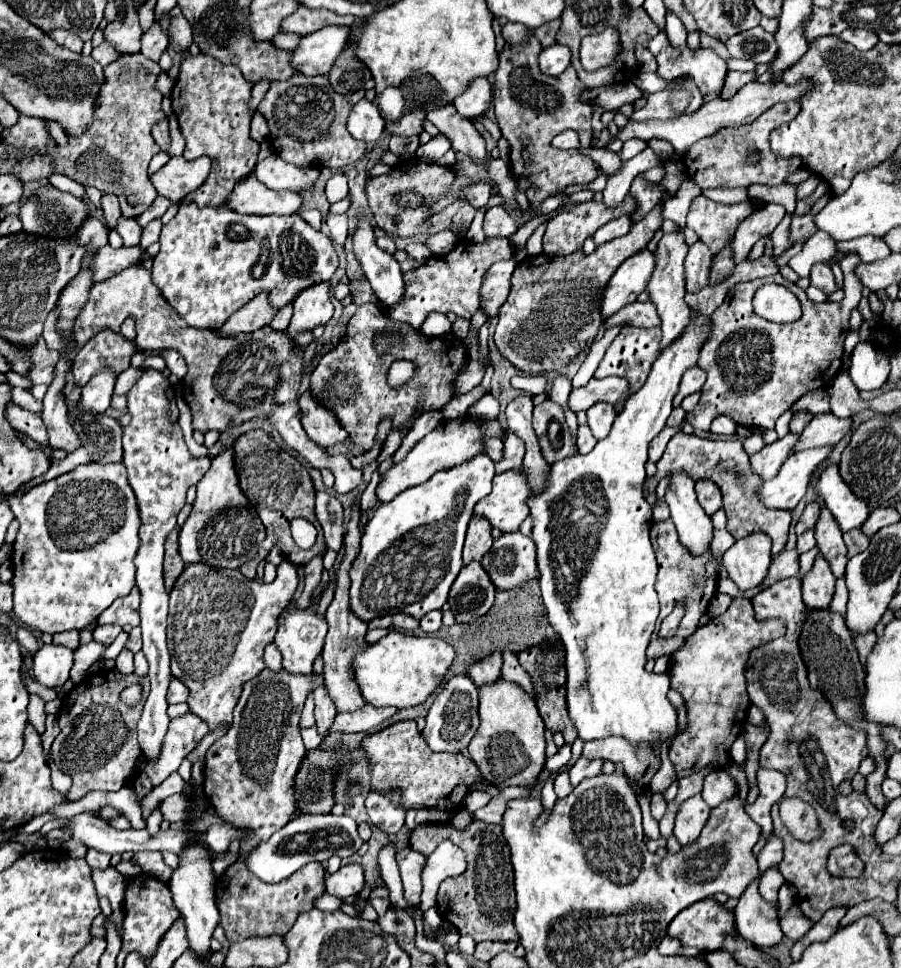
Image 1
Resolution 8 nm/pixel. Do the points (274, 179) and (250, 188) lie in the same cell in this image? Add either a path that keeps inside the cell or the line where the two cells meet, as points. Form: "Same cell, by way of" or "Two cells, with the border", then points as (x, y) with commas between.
Two cells, with the border (254, 172), (257, 179), (273, 191), (292, 191), (294, 194), (303, 195)

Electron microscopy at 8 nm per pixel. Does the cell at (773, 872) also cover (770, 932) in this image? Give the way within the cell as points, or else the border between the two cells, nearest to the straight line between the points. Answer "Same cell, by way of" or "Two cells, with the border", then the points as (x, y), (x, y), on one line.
Two cells, with the border (760, 878), (758, 890), (761, 894), (761, 897), (768, 902), (778, 902)

